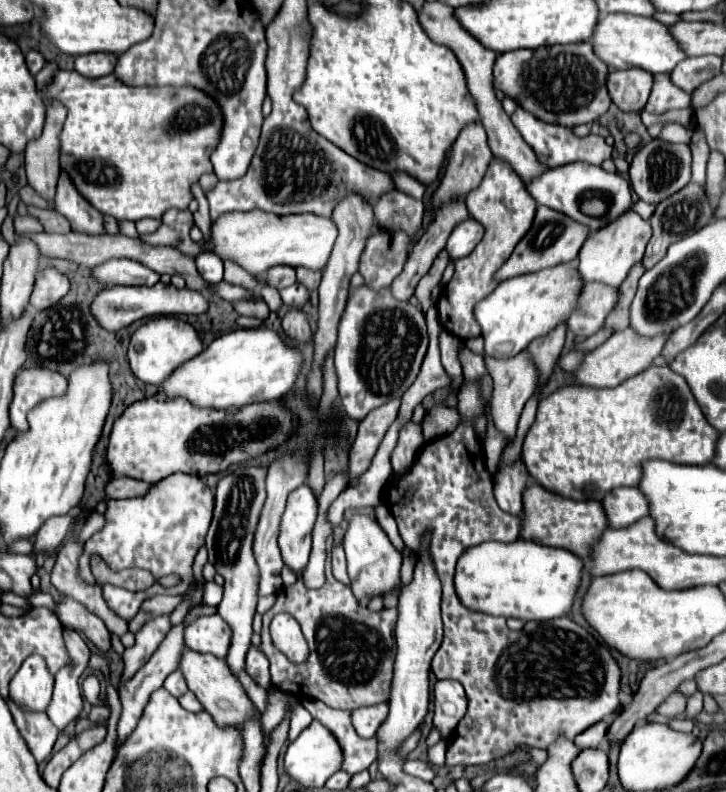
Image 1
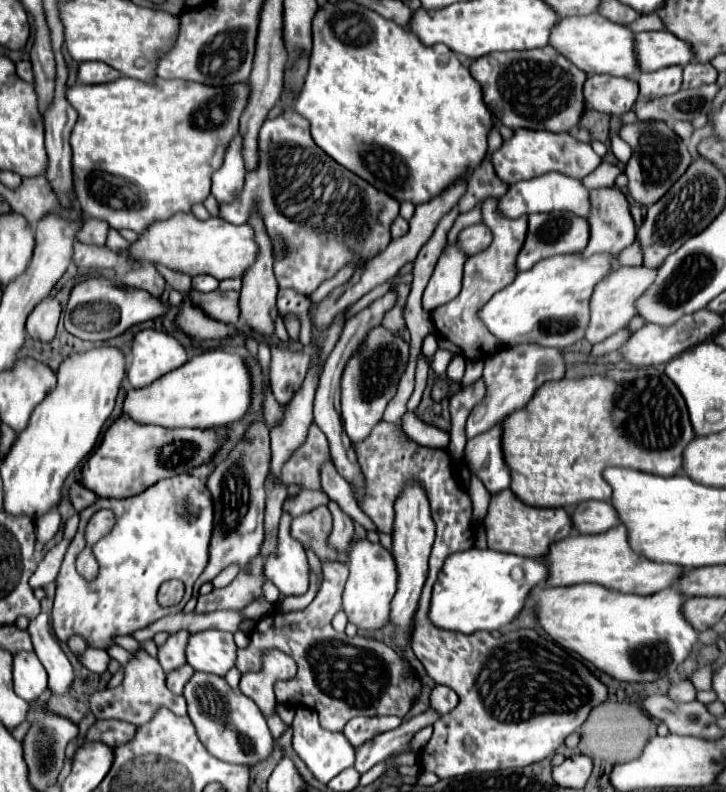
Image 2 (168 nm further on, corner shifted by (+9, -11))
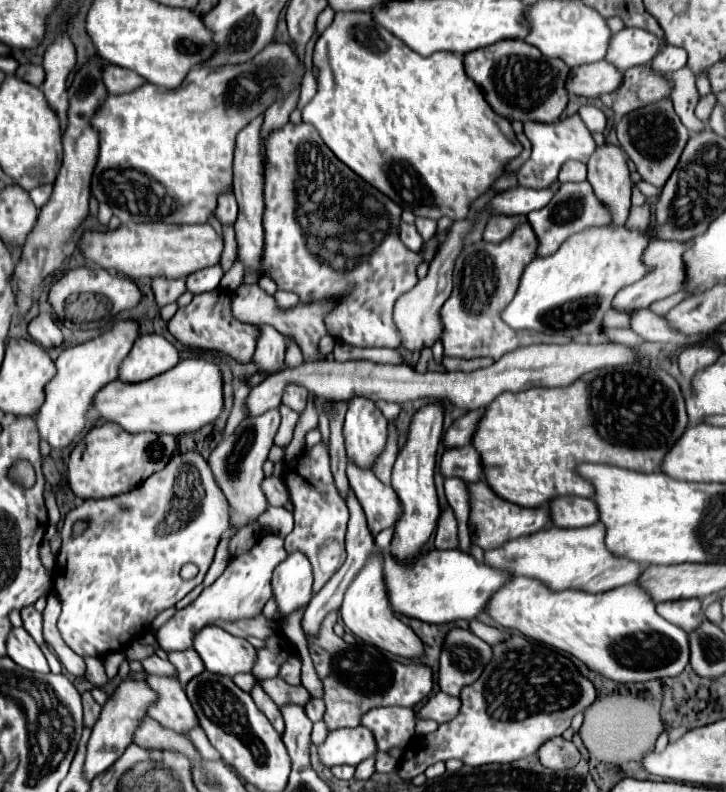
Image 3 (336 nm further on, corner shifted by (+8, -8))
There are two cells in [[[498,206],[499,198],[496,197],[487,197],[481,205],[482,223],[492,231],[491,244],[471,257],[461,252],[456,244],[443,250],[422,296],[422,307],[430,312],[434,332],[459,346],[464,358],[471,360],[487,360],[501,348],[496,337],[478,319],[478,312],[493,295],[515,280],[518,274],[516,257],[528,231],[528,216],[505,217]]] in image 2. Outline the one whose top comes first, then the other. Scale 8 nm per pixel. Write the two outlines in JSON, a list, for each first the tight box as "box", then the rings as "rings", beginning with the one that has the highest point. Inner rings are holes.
[{"box":[430,197,528,360],"rings":[[[487,197],[483,200],[482,223],[492,231],[492,242],[483,251],[467,257],[462,275],[462,288],[457,297],[430,311],[434,332],[459,346],[463,350],[464,358],[471,360],[487,360],[501,348],[496,337],[489,333],[478,319],[478,312],[493,295],[515,280],[518,274],[516,257],[524,245],[528,231],[528,216],[523,215],[515,219],[505,217],[500,213],[498,206],[499,198]]]},{"box":[422,244,467,311],"rings":[[[456,244],[443,250],[433,275],[422,296],[422,307],[425,311],[433,311],[436,307],[457,297],[462,288],[462,275],[467,256]]]}]

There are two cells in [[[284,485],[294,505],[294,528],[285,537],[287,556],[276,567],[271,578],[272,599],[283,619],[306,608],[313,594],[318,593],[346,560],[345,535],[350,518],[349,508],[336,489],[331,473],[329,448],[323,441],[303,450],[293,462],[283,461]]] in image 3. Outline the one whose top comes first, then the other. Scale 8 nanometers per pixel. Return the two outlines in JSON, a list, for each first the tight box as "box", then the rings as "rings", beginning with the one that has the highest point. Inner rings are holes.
[{"box":[281,441,350,594],"rings":[[[321,441],[309,450],[303,450],[293,462],[283,461],[281,478],[294,505],[294,528],[285,537],[286,553],[290,555],[297,551],[308,558],[313,575],[312,594],[316,594],[347,557],[345,535],[350,513],[344,497],[336,489],[328,446]]]},{"box":[271,551,312,619],"rings":[[[294,551],[276,567],[271,578],[272,599],[283,619],[308,606],[312,585],[311,564],[304,554]]]}]

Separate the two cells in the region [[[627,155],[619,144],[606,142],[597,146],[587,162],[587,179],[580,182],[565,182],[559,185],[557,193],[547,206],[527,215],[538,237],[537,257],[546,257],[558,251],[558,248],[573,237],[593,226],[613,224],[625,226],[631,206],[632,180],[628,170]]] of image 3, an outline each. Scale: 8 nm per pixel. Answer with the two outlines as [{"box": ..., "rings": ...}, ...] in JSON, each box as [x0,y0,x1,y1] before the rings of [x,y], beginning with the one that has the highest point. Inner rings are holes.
[{"box":[587,142,632,226],"rings":[[[606,142],[601,146],[597,146],[596,150],[587,162],[587,179],[592,185],[595,197],[603,202],[611,213],[611,223],[618,226],[625,226],[626,219],[631,206],[632,180],[631,171],[628,170],[627,155],[619,144]]]},{"box":[527,179,612,257],"rings":[[[588,179],[580,182],[565,182],[559,185],[557,193],[554,194],[547,206],[535,210],[535,212],[530,212],[527,215],[527,221],[532,225],[532,229],[534,229],[536,237],[538,237],[537,257],[554,254],[564,241],[573,237],[574,234],[582,233],[589,227],[612,224],[611,213],[608,212],[603,202],[599,201],[598,197],[595,197],[595,192]]]}]

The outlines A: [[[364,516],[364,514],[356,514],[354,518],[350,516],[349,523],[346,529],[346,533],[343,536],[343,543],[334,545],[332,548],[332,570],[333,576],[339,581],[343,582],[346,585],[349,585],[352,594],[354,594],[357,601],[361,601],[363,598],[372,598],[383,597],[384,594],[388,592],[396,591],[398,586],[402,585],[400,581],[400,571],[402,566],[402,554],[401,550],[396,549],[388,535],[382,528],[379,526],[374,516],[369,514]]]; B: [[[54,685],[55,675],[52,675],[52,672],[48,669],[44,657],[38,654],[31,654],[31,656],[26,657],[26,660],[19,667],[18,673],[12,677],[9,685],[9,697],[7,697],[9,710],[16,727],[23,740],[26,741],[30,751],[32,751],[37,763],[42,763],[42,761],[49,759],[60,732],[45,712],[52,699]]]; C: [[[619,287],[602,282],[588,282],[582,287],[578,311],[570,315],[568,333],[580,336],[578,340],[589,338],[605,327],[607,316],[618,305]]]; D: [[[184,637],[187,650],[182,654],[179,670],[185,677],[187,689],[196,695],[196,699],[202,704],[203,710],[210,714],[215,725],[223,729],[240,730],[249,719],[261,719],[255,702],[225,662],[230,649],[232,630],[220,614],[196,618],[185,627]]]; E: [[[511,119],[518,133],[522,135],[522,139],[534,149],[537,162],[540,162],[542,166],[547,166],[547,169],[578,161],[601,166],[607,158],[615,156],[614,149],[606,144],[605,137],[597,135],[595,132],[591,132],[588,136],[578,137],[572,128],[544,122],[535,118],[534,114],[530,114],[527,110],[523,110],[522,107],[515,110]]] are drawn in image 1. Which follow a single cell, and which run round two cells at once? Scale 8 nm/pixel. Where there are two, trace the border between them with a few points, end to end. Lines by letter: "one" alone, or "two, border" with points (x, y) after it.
A: two, border (343, 543), (342, 547), (346, 559), (349, 585)
B: two, border (9, 697), (26, 709), (44, 711)
C: one
D: two, border (187, 649), (193, 649), (202, 653), (213, 653), (224, 660)
E: one

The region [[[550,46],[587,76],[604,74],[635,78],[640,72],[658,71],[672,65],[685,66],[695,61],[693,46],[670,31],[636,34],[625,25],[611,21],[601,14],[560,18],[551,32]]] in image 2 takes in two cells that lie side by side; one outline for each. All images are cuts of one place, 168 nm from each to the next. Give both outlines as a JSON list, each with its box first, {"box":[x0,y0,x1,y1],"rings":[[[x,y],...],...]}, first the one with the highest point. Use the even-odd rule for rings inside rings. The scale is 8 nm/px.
[{"box":[550,14,640,78],"rings":[[[601,14],[563,17],[551,32],[550,46],[583,70],[587,76],[604,74],[635,78],[640,73],[636,52],[636,33]]]},{"box":[636,31,695,72],"rings":[[[649,31],[636,34],[636,52],[640,72],[658,71],[672,65],[685,66],[695,61],[693,46],[670,31]]]}]

